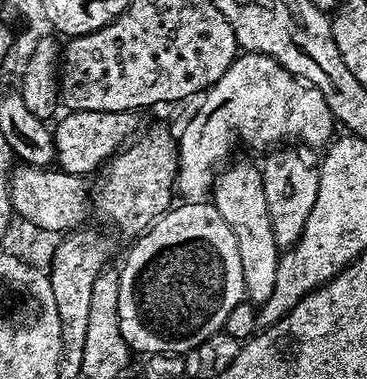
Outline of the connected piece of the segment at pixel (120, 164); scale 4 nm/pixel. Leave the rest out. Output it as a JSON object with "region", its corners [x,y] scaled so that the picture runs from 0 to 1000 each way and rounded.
{"region":[[[414,338],[387,359],[300,414],[270,446],[259,467],[262,496],[256,485],[245,507],[259,557],[264,549],[349,628],[403,609],[436,570],[471,546],[469,507],[474,517],[485,485],[485,380],[471,351],[466,359],[447,338]]]}

